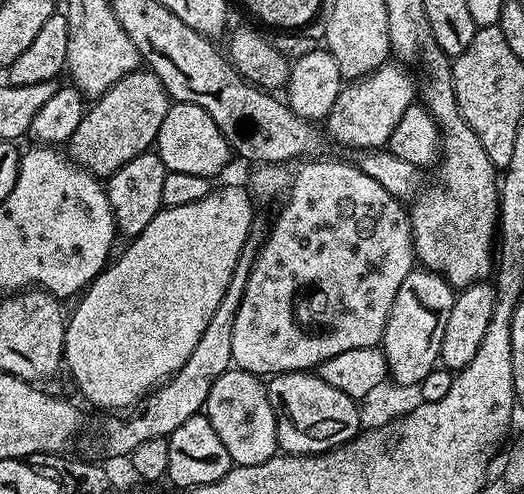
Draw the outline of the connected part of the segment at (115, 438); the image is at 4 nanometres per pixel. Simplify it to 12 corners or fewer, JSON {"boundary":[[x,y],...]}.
{"boundary":[[249,239],[199,346],[130,420],[105,420],[101,448],[128,457],[198,415],[233,364],[235,314],[259,244]]}

